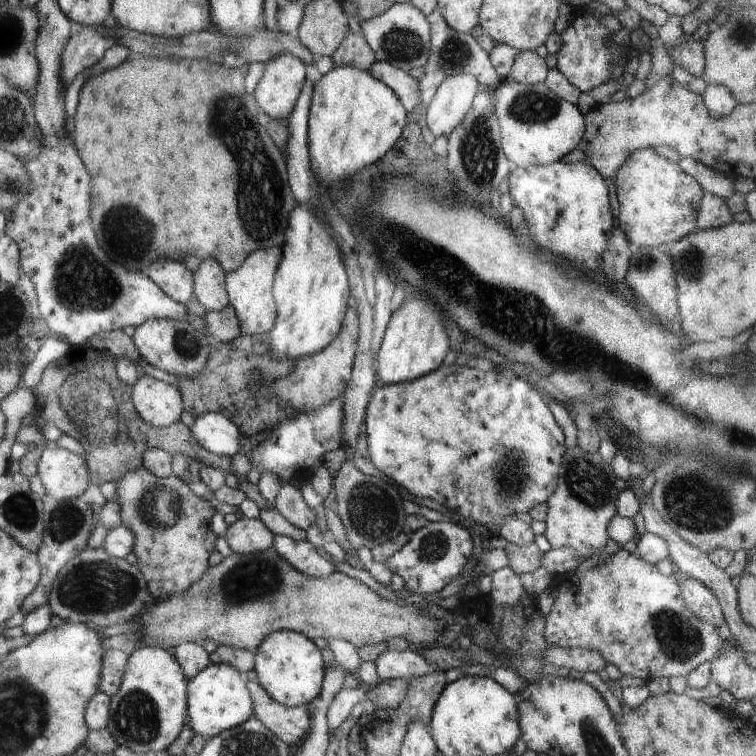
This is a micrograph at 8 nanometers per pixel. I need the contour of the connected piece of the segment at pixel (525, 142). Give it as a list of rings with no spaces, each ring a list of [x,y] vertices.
[[[509,79],[502,80],[494,94],[494,114],[496,114],[496,120],[500,122],[505,155],[511,162],[514,162],[516,167],[544,166],[556,163],[563,156],[572,152],[584,137],[585,118],[582,118],[578,108],[570,101],[564,100],[557,93],[552,92],[544,83],[530,86]]]

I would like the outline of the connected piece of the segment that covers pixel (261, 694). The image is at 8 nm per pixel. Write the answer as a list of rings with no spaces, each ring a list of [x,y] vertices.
[[[249,682],[250,696],[253,699],[254,717],[265,724],[270,732],[281,737],[291,747],[302,742],[310,733],[308,706],[280,706],[278,701],[262,688],[261,683]]]

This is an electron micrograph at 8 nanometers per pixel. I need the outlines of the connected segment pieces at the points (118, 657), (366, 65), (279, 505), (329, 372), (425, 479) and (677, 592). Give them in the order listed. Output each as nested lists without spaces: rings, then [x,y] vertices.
[[[118,649],[105,651],[101,690],[115,697],[122,690],[131,655]]]
[[[350,34],[346,40],[337,48],[337,51],[331,56],[333,66],[355,66],[364,72],[370,71],[370,68],[377,61],[376,53],[370,48],[370,45],[363,34]]]
[[[282,483],[274,506],[290,524],[302,530],[308,530],[310,526],[317,524],[319,519],[316,511],[304,501],[299,485],[293,483]]]
[[[352,306],[346,312],[344,326],[341,332],[328,347],[316,354],[298,358],[294,372],[284,376],[282,380],[278,380],[278,384],[274,388],[270,388],[272,394],[278,394],[282,400],[286,400],[286,404],[290,404],[292,408],[296,408],[300,412],[316,412],[322,406],[330,404],[338,394],[344,392],[346,382],[350,380],[350,372],[352,372],[352,364],[354,362],[354,352],[356,352],[356,336],[360,334],[360,324],[356,320],[355,306]]]
[[[452,364],[452,366],[442,365],[442,368],[438,368],[437,371],[412,380],[412,382],[379,384],[373,391],[366,409],[364,431],[368,437],[369,458],[382,474],[386,474],[390,480],[396,482],[396,485],[406,489],[410,495],[430,498],[430,500],[442,504],[444,508],[448,508],[452,512],[458,512],[461,518],[470,518],[476,524],[492,522],[501,526],[506,516],[529,512],[534,506],[547,502],[548,498],[556,490],[560,462],[562,462],[562,456],[566,452],[564,434],[562,434],[560,426],[556,424],[556,420],[554,420],[552,412],[548,410],[548,406],[542,402],[540,394],[528,382],[524,382],[521,378],[506,380],[504,375],[494,372],[492,369],[486,372],[481,369],[474,370],[474,368],[458,366],[458,364]]]
[[[633,547],[620,548],[612,556],[578,568],[566,584],[560,584],[546,618],[544,635],[548,645],[593,650],[601,654],[607,664],[614,664],[623,675],[646,680],[659,676],[686,678],[702,663],[716,659],[722,648],[718,628],[685,607],[681,597],[681,577],[658,572],[657,567],[642,559]]]

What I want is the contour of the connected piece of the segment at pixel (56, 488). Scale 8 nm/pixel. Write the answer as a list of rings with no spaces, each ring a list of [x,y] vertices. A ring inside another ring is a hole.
[[[60,446],[56,449],[43,447],[39,476],[46,492],[58,500],[77,499],[93,483],[89,461]]]

